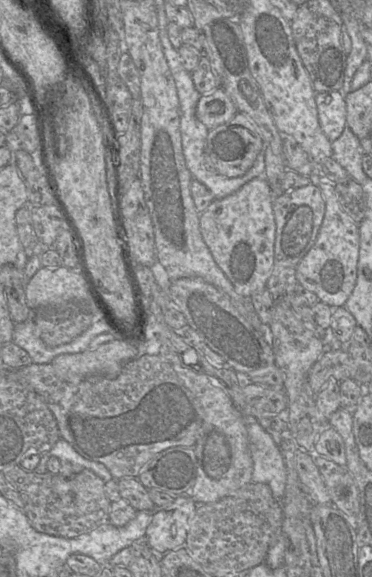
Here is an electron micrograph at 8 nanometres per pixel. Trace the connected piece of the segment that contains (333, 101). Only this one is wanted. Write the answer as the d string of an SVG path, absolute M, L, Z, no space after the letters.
M340 91L316 93L315 103L321 130L333 142L346 127L345 96Z

